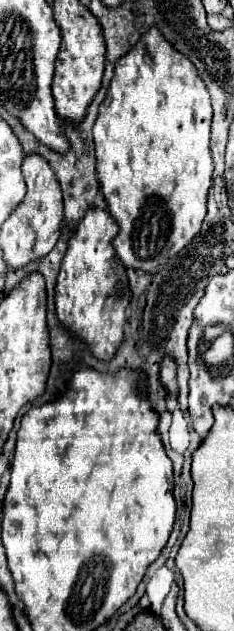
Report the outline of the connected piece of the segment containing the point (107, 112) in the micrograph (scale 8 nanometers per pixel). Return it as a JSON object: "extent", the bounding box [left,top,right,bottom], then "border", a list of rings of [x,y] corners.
{"extent":[93,28,213,274],"border":[[[151,28],[121,60],[117,60],[115,76],[103,104],[99,106],[99,116],[93,126],[97,180],[105,200],[109,202],[109,214],[119,224],[113,248],[125,268],[155,274],[201,230],[213,174],[209,128],[211,102],[205,82],[199,78],[199,72],[187,56],[177,52],[157,28]]]}

